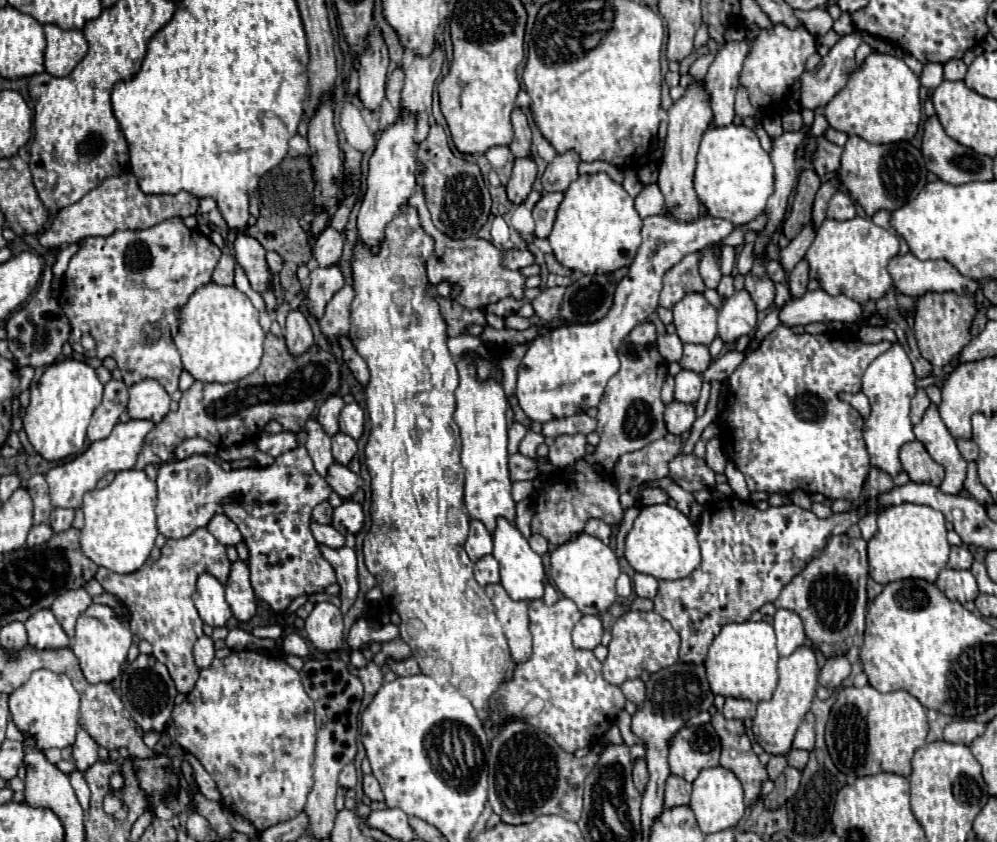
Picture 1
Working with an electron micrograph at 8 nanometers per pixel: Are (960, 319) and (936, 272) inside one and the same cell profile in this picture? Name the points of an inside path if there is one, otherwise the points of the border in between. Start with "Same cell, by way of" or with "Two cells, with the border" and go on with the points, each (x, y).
Two cells, with the border (917, 300), (920, 297), (922, 297), (922, 295), (925, 295), (929, 292), (943, 293), (951, 291), (956, 292), (956, 295), (974, 296)

